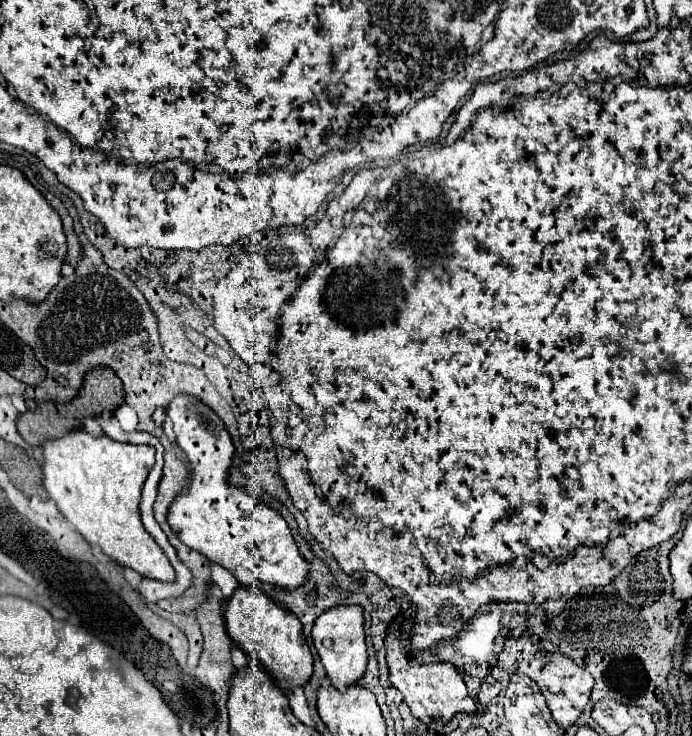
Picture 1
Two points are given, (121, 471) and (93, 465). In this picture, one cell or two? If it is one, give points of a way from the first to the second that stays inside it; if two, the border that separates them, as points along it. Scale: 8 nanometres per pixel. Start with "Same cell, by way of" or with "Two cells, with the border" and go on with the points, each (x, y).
Same cell, by way of (107, 475)

